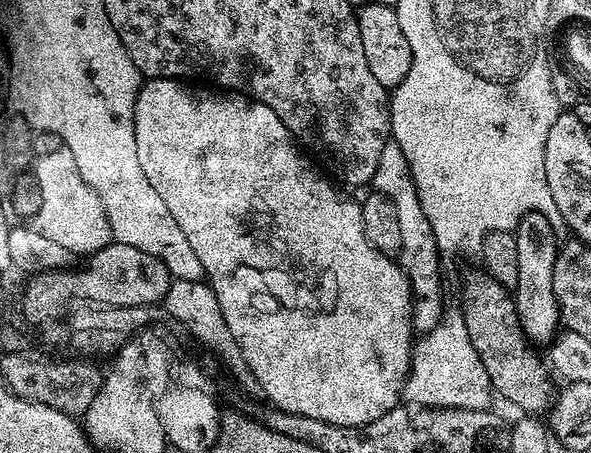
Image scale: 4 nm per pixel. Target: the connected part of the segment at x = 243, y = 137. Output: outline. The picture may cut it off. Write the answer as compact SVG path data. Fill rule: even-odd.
M146 79L143 82L134 110L136 159L140 161L140 169L144 169L144 177L148 177L152 189L156 189L156 194L163 199L168 213L176 217L176 225L180 225L184 238L192 245L197 260L203 266L203 276L220 303L228 330L255 375L258 391L266 394L277 410L316 417L316 421L328 421L328 425L363 427L384 417L384 413L399 406L402 387L404 391L407 386L412 354L410 346L416 335L414 301L406 274L391 256L377 251L364 237L361 202L357 198L349 199L345 190L342 192L334 187L326 187L325 177L318 172L319 164L300 149L284 121L280 121L280 117L276 117L268 105L251 99L245 93L223 93L218 89L197 91L194 87L197 86L181 79Z

